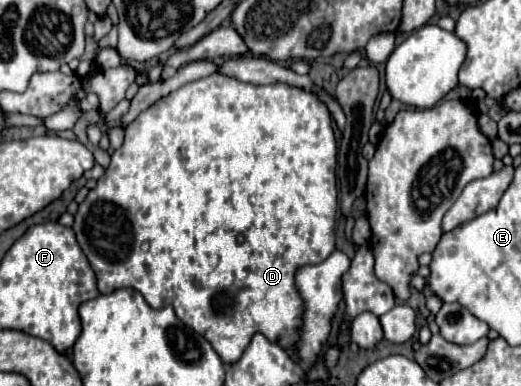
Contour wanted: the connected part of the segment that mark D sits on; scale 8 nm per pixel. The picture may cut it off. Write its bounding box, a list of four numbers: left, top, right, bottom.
[72,73,338,363]

